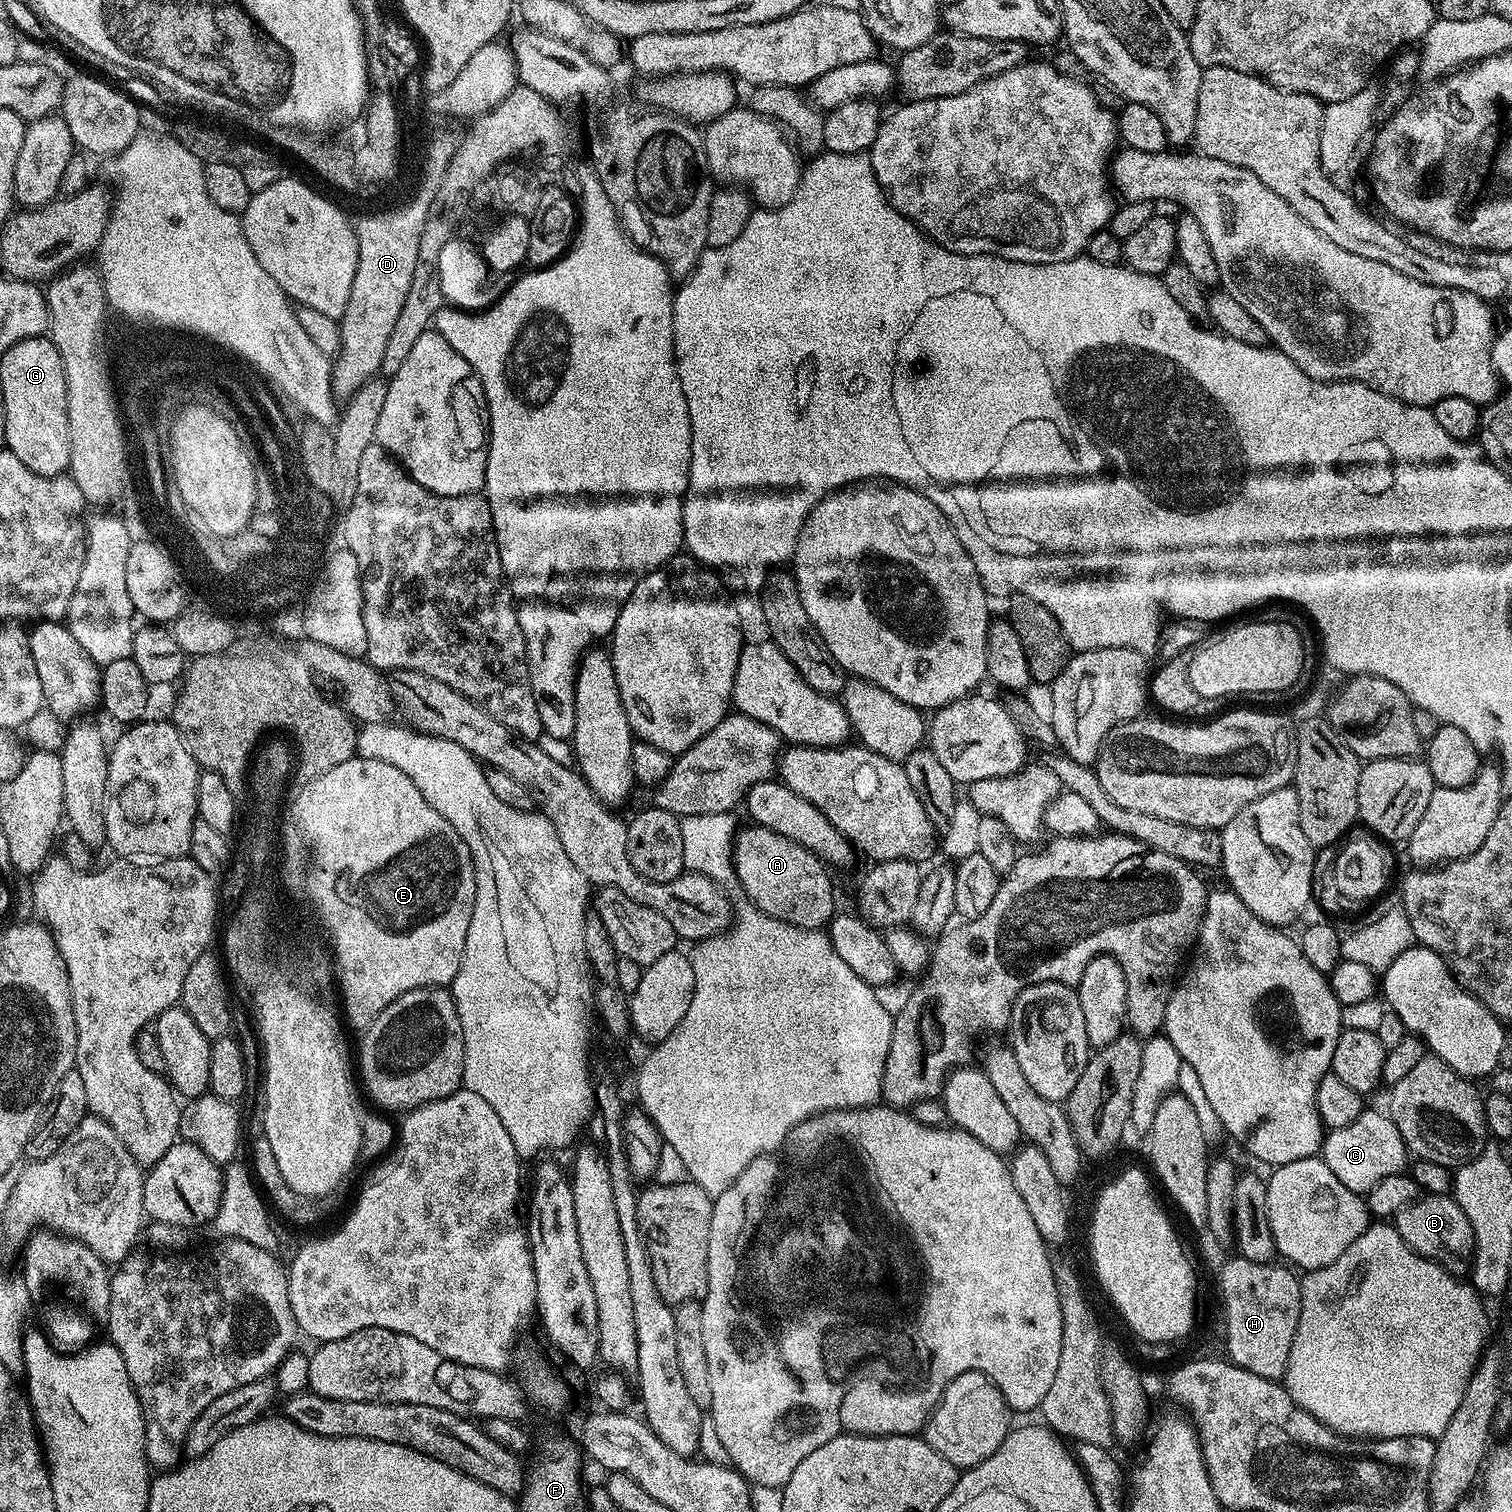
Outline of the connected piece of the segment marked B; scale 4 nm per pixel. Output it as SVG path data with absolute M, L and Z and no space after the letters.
M1424 1194L1421 1196L1421 1200L1413 1199L1395 1213L1394 1227L1398 1230L1402 1242L1406 1242L1406 1246L1419 1256L1425 1256L1435 1264L1441 1264L1447 1272L1467 1273L1472 1253L1476 1251L1470 1220L1466 1218L1466 1214L1458 1207L1451 1195Z

